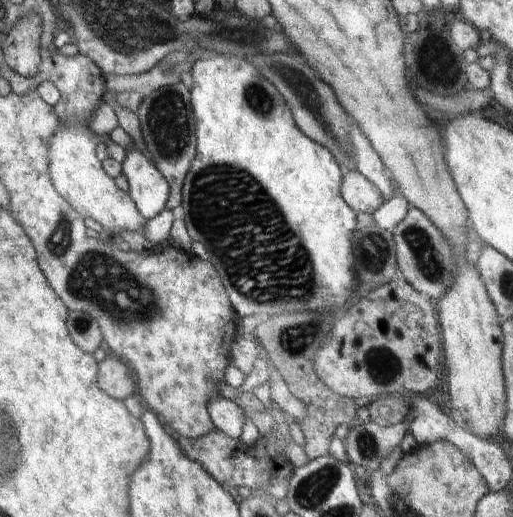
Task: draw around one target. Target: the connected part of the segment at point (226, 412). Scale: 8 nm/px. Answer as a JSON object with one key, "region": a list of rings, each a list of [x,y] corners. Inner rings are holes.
{"region":[[[213,396],[206,405],[212,424],[229,437],[240,439],[245,413],[236,403],[221,396]]]}

